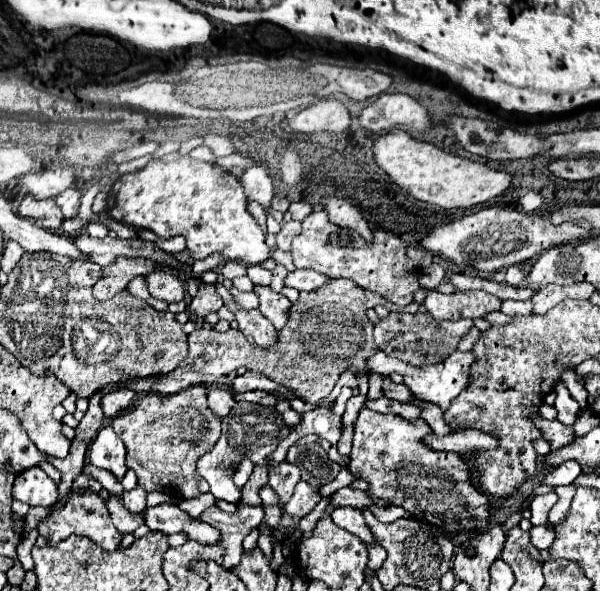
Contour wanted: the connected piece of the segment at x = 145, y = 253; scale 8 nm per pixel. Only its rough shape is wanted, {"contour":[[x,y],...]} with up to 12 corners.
{"contour":[[76,236],[76,246],[90,262],[112,264],[118,256],[142,256],[162,264],[180,266],[152,242],[126,242],[106,236]]}

